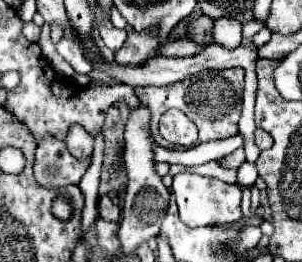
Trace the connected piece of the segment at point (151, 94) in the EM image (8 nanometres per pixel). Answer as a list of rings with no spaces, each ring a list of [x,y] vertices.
[[[229,68],[223,72],[199,72],[193,76],[187,76],[181,82],[175,82],[171,86],[135,86],[135,94],[139,96],[139,100],[149,108],[151,112],[151,132],[153,138],[165,146],[167,142],[163,140],[163,136],[159,134],[159,118],[163,112],[167,112],[169,108],[179,108],[181,112],[187,114],[187,118],[191,122],[195,122],[195,126],[199,128],[199,142],[207,142],[207,140],[219,140],[219,138],[229,138],[233,134],[237,134],[237,120],[241,114],[241,84],[243,84],[245,72],[243,68]]]

